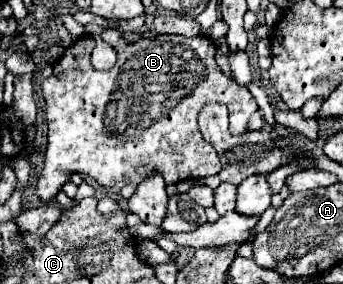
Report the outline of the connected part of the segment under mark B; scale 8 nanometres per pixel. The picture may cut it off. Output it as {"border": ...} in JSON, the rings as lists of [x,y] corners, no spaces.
{"border":[[[104,29],[100,33],[100,37],[104,41],[108,41],[116,53],[118,53],[118,61],[116,61],[116,67],[112,67],[110,71],[96,71],[90,63],[90,53],[94,49],[94,35],[82,35],[80,39],[76,39],[70,47],[64,49],[62,57],[52,65],[52,75],[48,79],[44,79],[40,83],[40,89],[42,89],[42,95],[44,95],[44,101],[46,101],[46,121],[48,121],[48,147],[46,147],[46,157],[44,157],[44,169],[40,173],[40,179],[38,179],[38,185],[36,185],[36,195],[40,201],[50,201],[56,197],[56,193],[60,191],[60,187],[68,181],[68,175],[72,173],[86,173],[90,175],[94,181],[98,181],[100,185],[104,187],[116,187],[116,189],[122,189],[124,185],[138,185],[152,169],[158,169],[166,183],[176,183],[176,181],[184,181],[184,179],[198,179],[198,177],[210,177],[210,175],[216,175],[220,171],[220,161],[218,161],[218,155],[216,155],[216,149],[204,141],[200,129],[198,129],[198,123],[196,123],[196,115],[198,111],[208,105],[208,103],[224,103],[230,111],[230,133],[232,135],[242,135],[248,131],[248,119],[250,115],[258,109],[256,105],[256,99],[252,97],[252,93],[240,85],[236,85],[230,77],[224,75],[224,71],[218,67],[216,63],[216,43],[206,37],[206,35],[196,35],[196,37],[182,37],[182,35],[158,35],[158,37],[152,37],[152,39],[138,39],[136,43],[126,43],[126,39],[122,37],[122,33],[118,29]]]}

